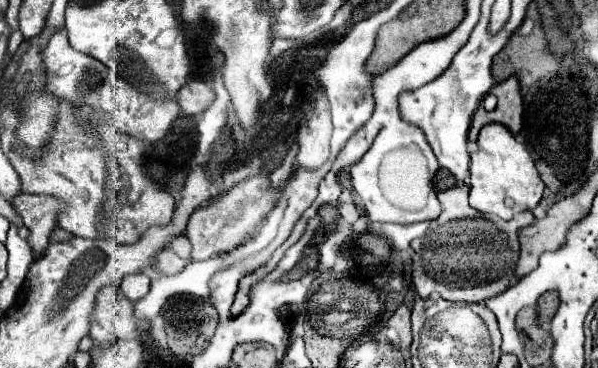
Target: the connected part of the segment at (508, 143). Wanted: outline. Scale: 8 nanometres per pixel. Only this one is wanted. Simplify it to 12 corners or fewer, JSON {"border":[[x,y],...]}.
{"border":[[502,123],[472,149],[470,205],[512,219],[546,189]]}

